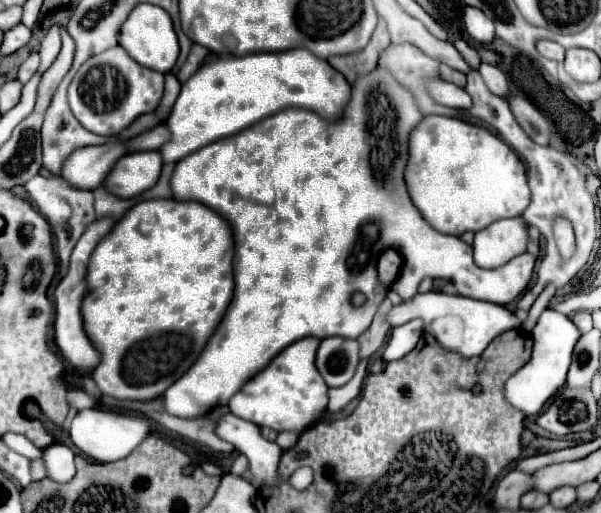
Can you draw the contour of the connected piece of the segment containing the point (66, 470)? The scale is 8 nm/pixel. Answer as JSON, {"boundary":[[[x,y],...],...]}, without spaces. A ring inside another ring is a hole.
{"boundary":[[[51,443],[43,449],[43,465],[47,469],[47,477],[55,483],[69,483],[75,475],[75,453],[63,443]]]}

